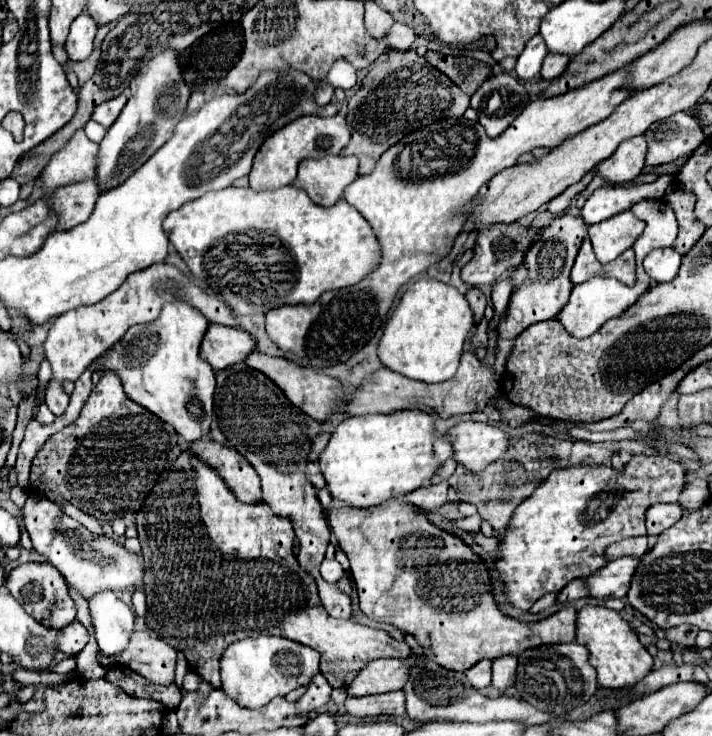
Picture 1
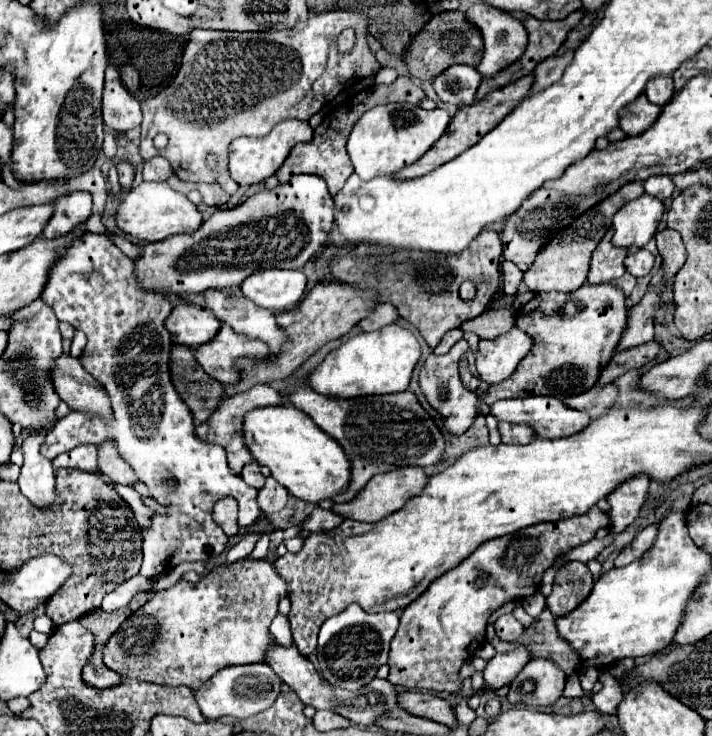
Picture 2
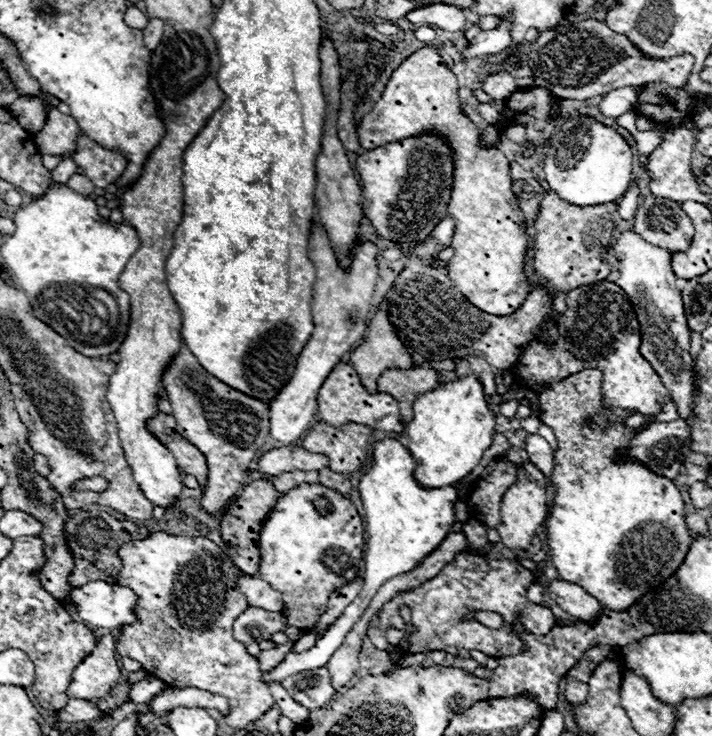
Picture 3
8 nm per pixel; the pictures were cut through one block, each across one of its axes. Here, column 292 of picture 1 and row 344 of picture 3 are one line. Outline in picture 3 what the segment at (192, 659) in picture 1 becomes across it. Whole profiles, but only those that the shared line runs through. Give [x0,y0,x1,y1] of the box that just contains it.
[512,282,672,416]

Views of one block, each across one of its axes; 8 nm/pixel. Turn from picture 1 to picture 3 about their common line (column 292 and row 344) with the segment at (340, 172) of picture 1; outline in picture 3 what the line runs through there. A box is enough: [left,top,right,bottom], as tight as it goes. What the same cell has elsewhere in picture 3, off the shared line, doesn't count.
[162,342,270,514]

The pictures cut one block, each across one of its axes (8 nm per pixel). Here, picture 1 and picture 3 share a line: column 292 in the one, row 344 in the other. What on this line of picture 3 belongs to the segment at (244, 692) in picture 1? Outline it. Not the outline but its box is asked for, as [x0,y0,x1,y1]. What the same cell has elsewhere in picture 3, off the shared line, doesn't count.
[616,230,692,418]

